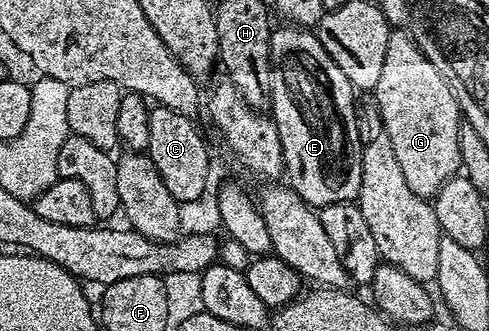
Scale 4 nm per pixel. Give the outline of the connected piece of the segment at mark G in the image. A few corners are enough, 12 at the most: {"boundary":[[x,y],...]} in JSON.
{"boundary":[[404,29],[373,90],[417,195],[460,172],[459,104]]}

